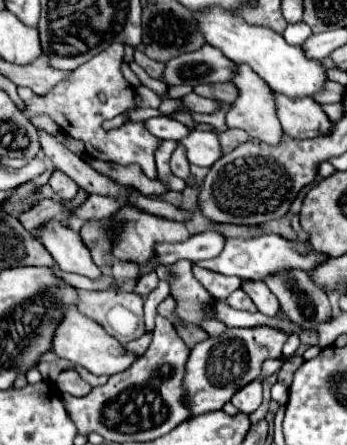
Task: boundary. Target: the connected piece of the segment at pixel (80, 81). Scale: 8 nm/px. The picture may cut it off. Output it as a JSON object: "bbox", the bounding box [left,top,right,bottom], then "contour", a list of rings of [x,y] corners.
{"bbox":[23,43,161,179],"contour":[[[113,43],[105,51],[95,55],[91,61],[81,65],[77,71],[71,71],[71,75],[61,85],[51,89],[47,95],[35,95],[33,99],[23,101],[25,113],[27,117],[49,115],[67,135],[83,141],[87,155],[91,155],[93,159],[113,161],[121,165],[137,163],[141,165],[143,173],[149,179],[155,179],[157,167],[153,153],[161,141],[155,135],[151,135],[141,121],[139,123],[127,121],[119,129],[111,131],[103,129],[103,121],[135,109],[135,89],[121,75],[121,63],[123,63],[123,45]]]}

